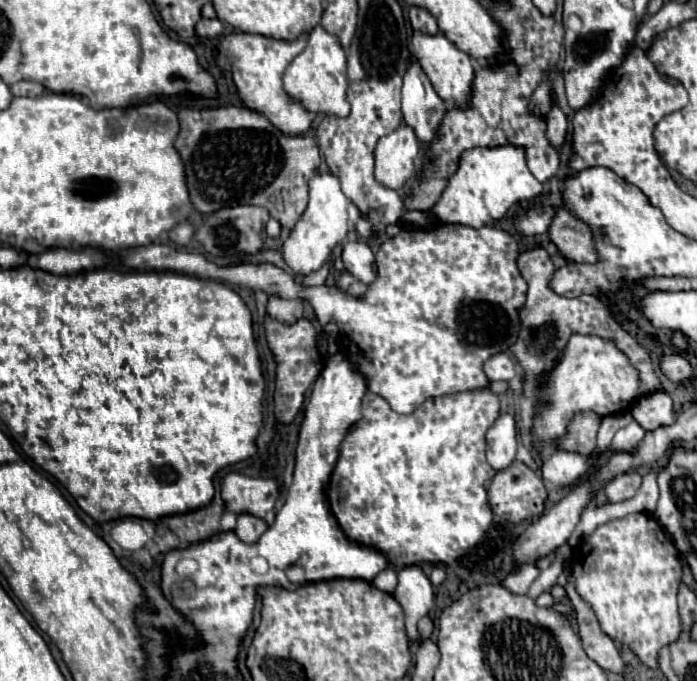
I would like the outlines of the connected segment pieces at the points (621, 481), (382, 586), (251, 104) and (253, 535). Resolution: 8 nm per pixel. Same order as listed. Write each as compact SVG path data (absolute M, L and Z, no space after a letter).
M629 472L611 480L605 488L605 496L609 502L625 502L635 496L639 486L641 486L641 476L637 472Z
M387 568L387 570L383 570L381 574L377 574L377 576L373 578L373 584L375 584L379 590L391 594L391 592L397 588L397 572L395 572L393 568Z
M233 32L233 34L227 34L221 42L221 48L231 62L231 76L241 102L251 110L261 112L277 130L281 130L287 136L303 136L311 128L311 122L317 116L303 110L303 106L295 104L285 94L283 82L281 82L285 68L305 48L305 44L307 44L307 32L303 32L295 40L275 40L261 34Z
M239 514L237 516L237 528L235 528L235 534L247 542L247 544L253 544L259 540L259 536L267 530L267 522L263 518L257 518L253 514Z

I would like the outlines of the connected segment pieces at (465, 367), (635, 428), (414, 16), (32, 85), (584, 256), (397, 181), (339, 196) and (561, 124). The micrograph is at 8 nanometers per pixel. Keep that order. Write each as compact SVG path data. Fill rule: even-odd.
M437 224L437 228L401 230L397 236L383 240L375 256L379 262L379 276L373 284L369 284L363 298L341 292L337 286L303 286L271 262L237 262L219 266L203 254L183 252L165 244L149 244L129 250L123 254L119 264L131 270L171 270L197 278L213 278L237 286L257 288L269 296L307 300L313 306L321 326L329 322L339 326L341 342L347 350L345 356L365 376L367 388L383 396L399 414L415 412L427 398L485 388L489 380L483 374L483 362L493 354L507 352L509 346L515 344L515 334L519 332L517 310L523 306L527 294L527 284L517 268L519 246L513 236L495 226L475 230L463 224Z
M629 422L625 428L617 430L607 450L635 450L635 446L643 440L645 430L639 426L639 422Z
M411 6L409 10L409 20L411 20L411 26L413 30L417 32L425 32L425 34L437 34L437 20L423 8L417 8L417 6Z
M17 82L11 86L13 96L41 96L45 88L39 82Z
M563 208L557 210L547 234L567 260L597 262L597 250L589 226L579 222L571 212Z
M401 124L397 130L383 136L375 148L375 178L391 190L401 190L405 182L415 176L415 158L419 150L421 150L421 142L415 136L413 128L407 124Z
M317 172L307 182L309 186L309 206L291 230L289 238L283 242L283 258L285 262L299 274L307 276L323 266L323 262L331 256L333 248L347 240L349 234L349 220L347 220L347 206L349 198L341 192L339 178L331 172Z
M553 106L547 116L545 116L545 122L547 122L547 140L553 148L561 148L563 142L565 142L565 128L567 128L567 118L565 114L561 112L559 106Z

